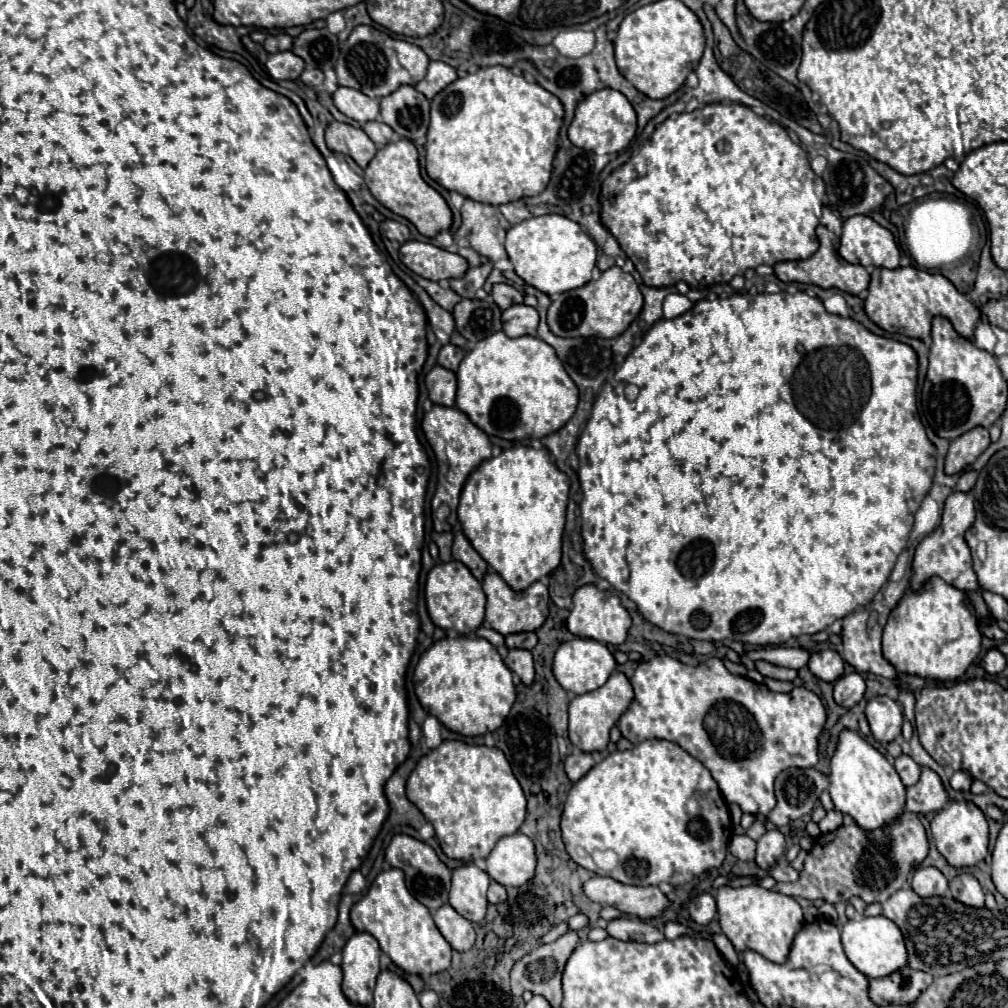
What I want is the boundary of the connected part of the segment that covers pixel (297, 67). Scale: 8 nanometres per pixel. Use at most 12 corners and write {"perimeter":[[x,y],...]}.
{"perimeter":[[290,50],[270,54],[274,80],[298,80],[306,64]]}

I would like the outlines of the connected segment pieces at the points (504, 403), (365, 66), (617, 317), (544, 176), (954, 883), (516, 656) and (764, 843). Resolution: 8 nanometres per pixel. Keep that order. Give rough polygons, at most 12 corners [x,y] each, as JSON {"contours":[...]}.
{"contours":[[[490,334],[464,356],[456,408],[486,434],[542,438],[578,388],[550,344]],[[356,26],[336,62],[340,86],[382,98],[424,78],[420,46]],[[632,274],[552,296],[546,322],[562,338],[616,338],[640,314]],[[506,66],[430,104],[426,172],[484,204],[540,194],[562,102]],[[958,874],[950,892],[966,906],[984,906],[985,893],[976,876]],[[510,648],[504,662],[524,684],[534,680],[530,650]],[[768,830],[756,846],[756,862],[768,868],[784,854],[786,836]]]}

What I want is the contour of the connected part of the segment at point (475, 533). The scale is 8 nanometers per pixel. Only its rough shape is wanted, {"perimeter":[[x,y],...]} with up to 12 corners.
{"perimeter":[[516,444],[470,472],[466,538],[524,590],[560,564],[568,478]]}

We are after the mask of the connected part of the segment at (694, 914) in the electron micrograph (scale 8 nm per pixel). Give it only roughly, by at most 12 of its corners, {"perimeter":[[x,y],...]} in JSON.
{"perimeter":[[698,894],[690,904],[690,918],[706,926],[716,916],[712,894]]}

